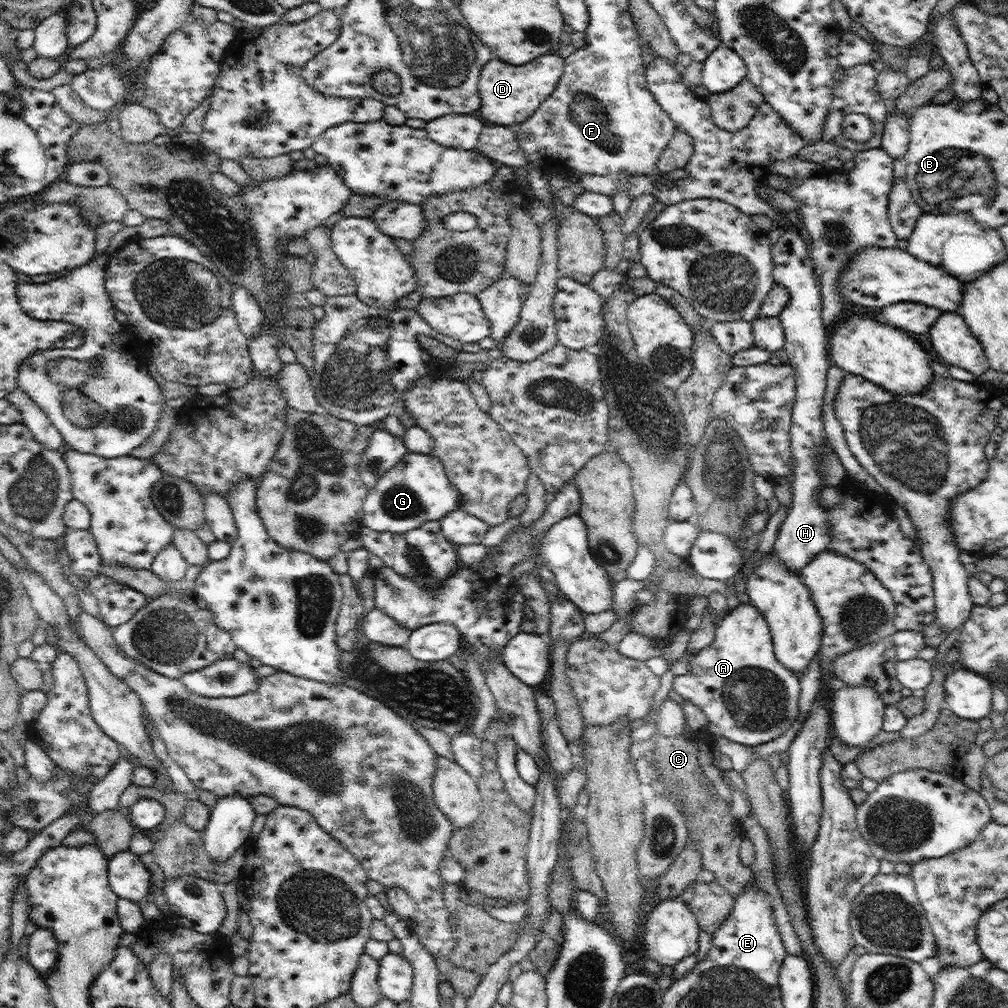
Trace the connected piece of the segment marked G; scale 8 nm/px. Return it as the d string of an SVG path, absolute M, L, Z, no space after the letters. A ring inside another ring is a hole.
M407 452L368 490L363 502L363 526L381 533L404 533L429 520L440 520L458 509L460 496L450 484L442 462L431 454Z

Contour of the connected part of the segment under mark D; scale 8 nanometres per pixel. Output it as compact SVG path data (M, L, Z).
M560 52L558 56L540 56L524 66L512 66L502 60L490 60L482 68L480 75L478 86L482 104L477 115L492 125L515 127L524 122L554 92L564 72L564 60Z

